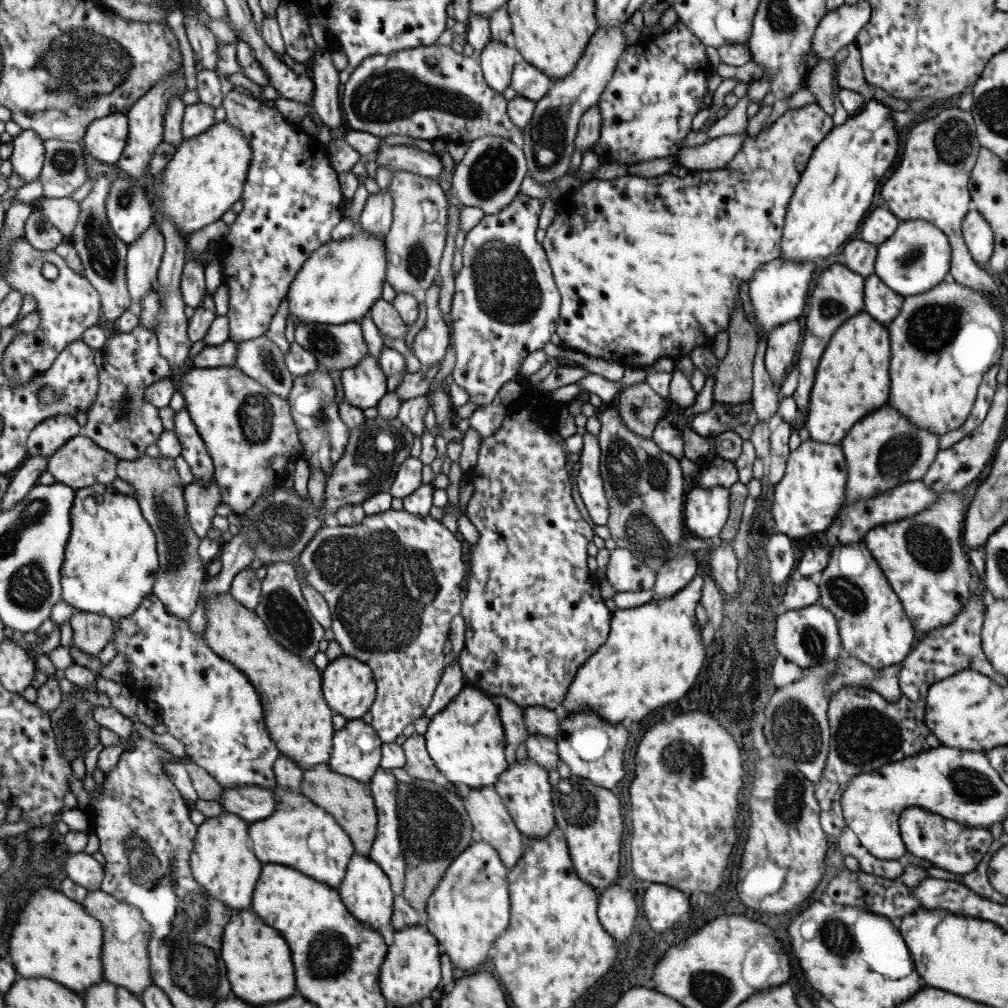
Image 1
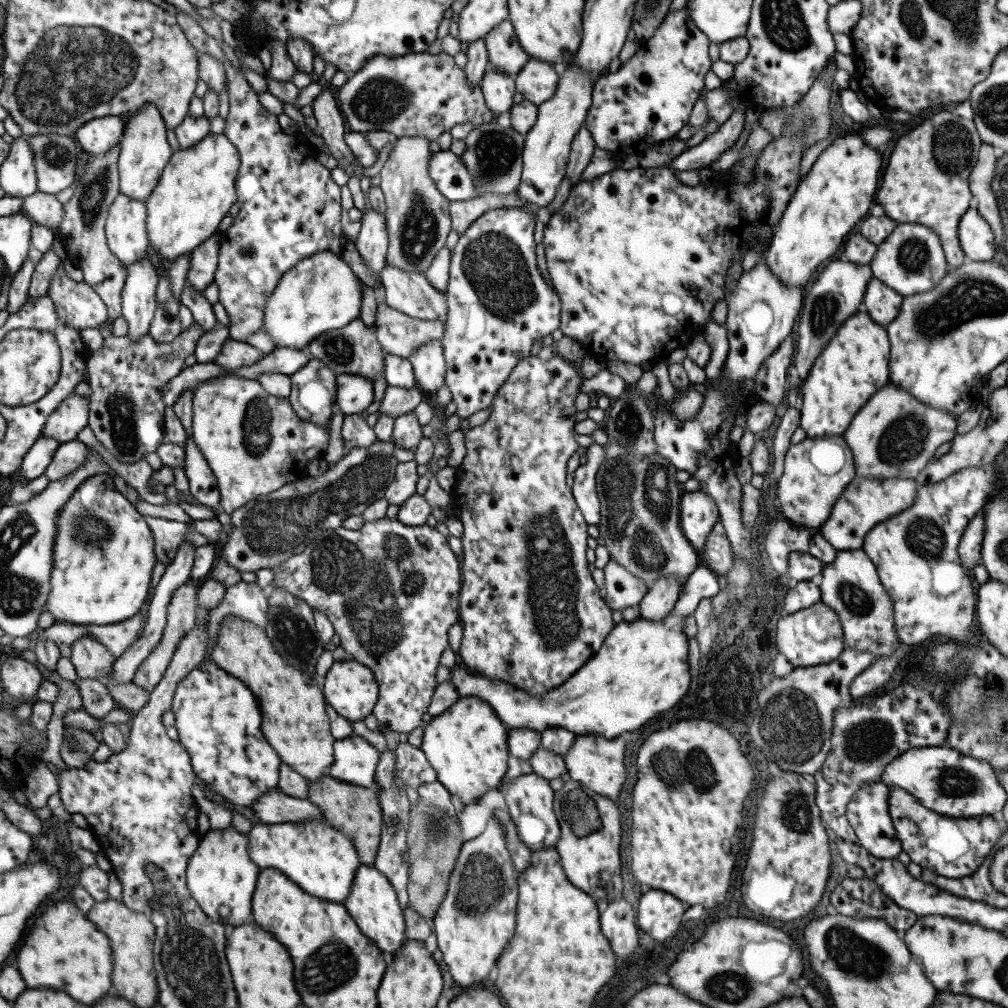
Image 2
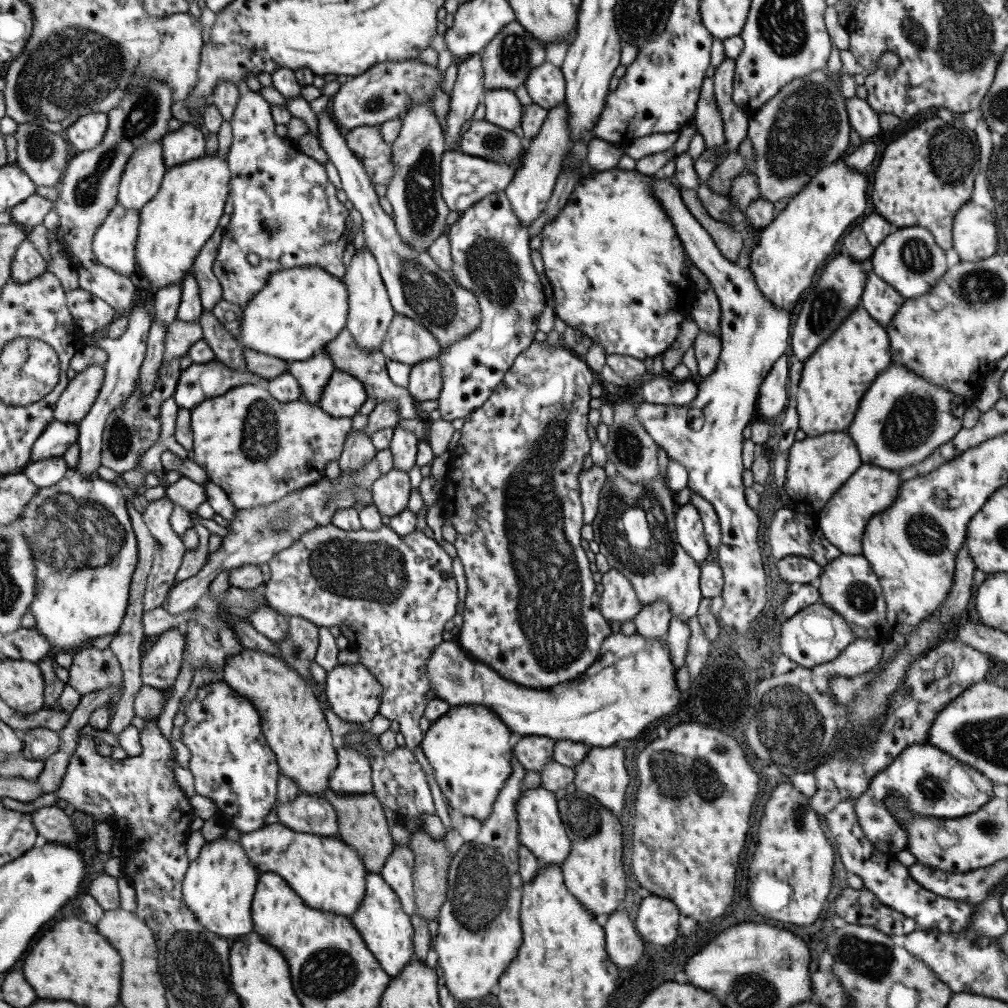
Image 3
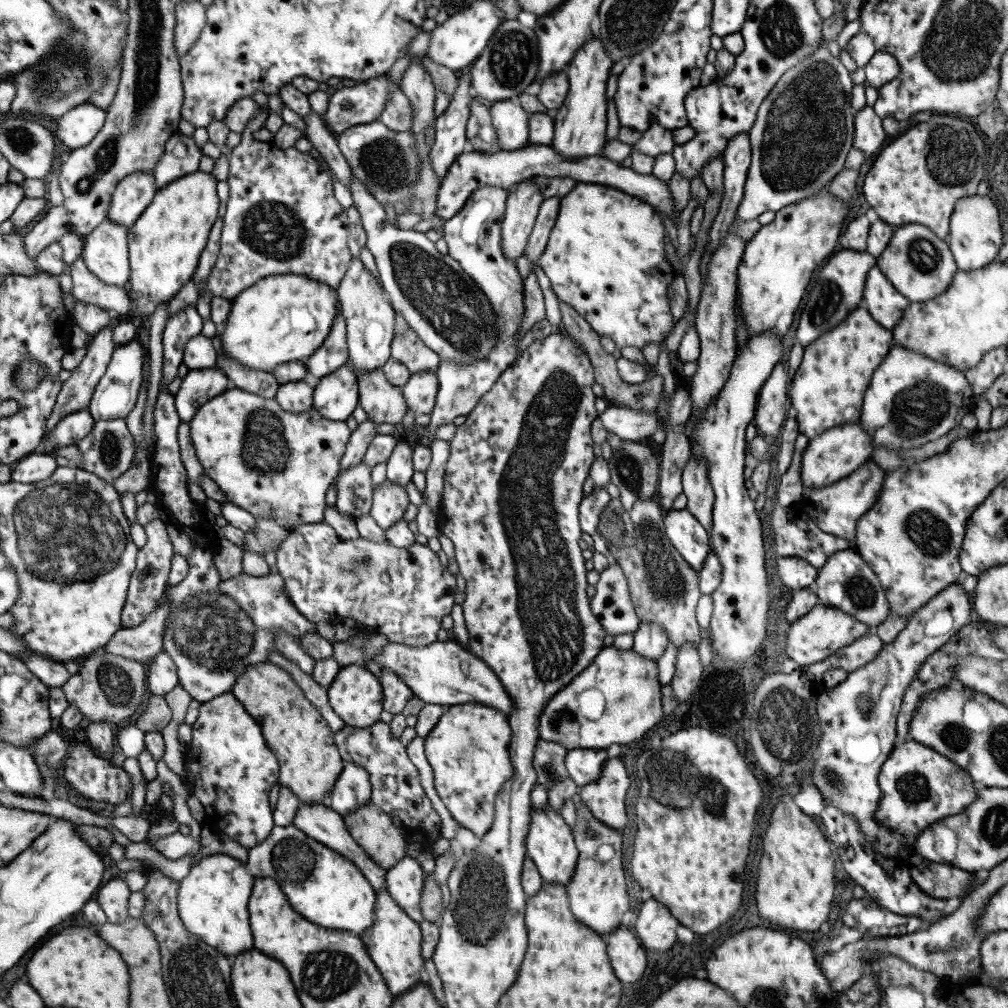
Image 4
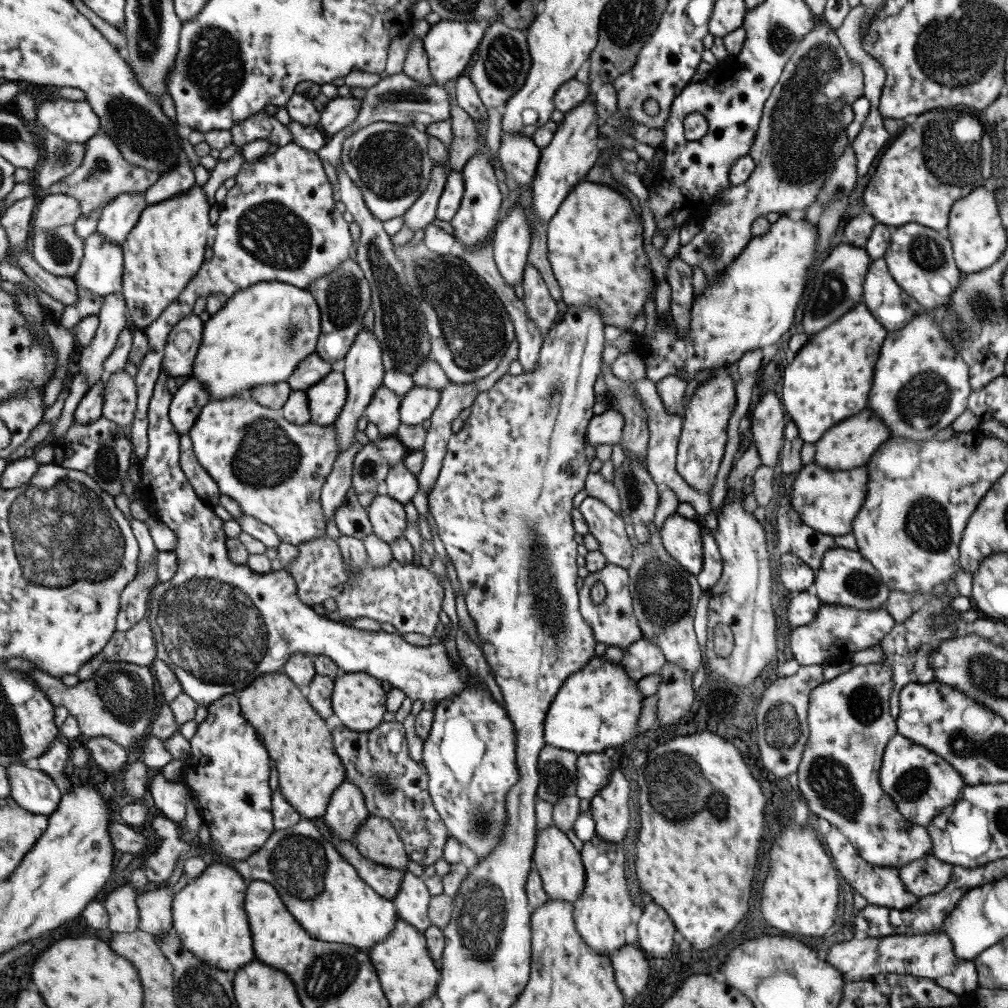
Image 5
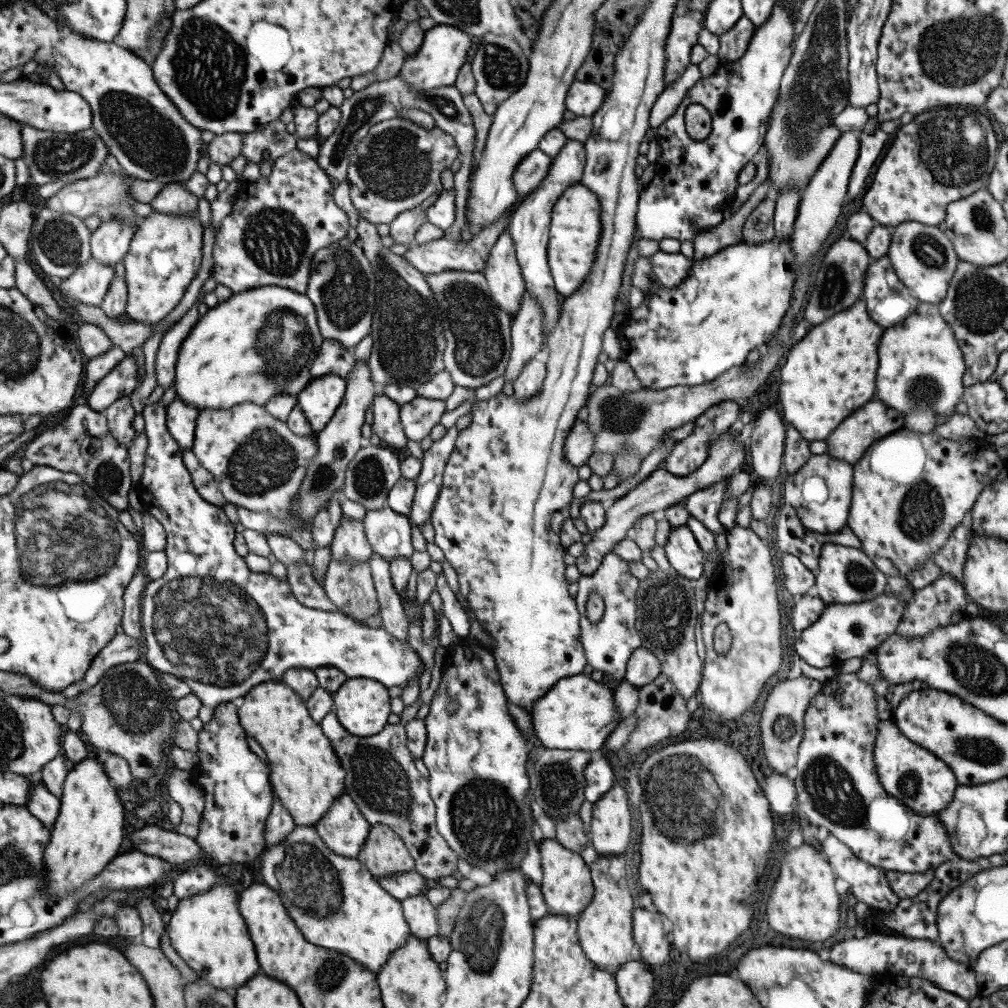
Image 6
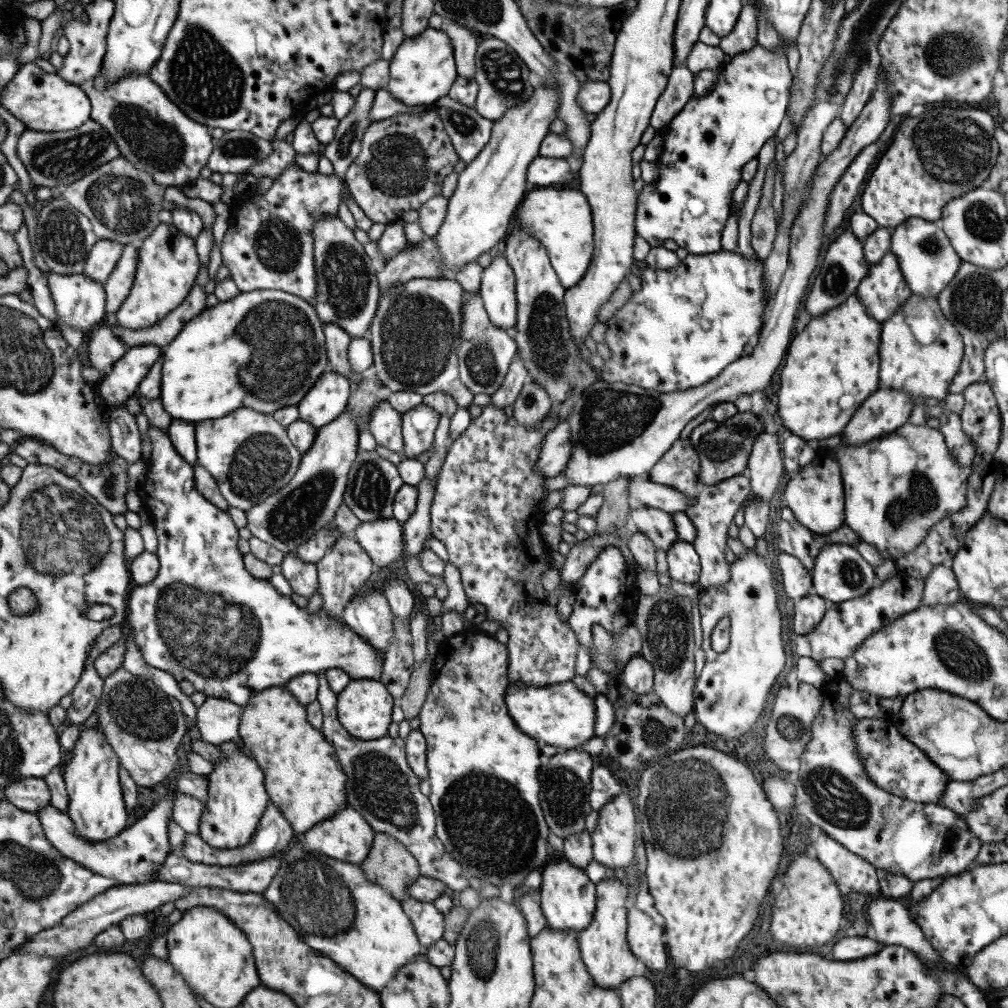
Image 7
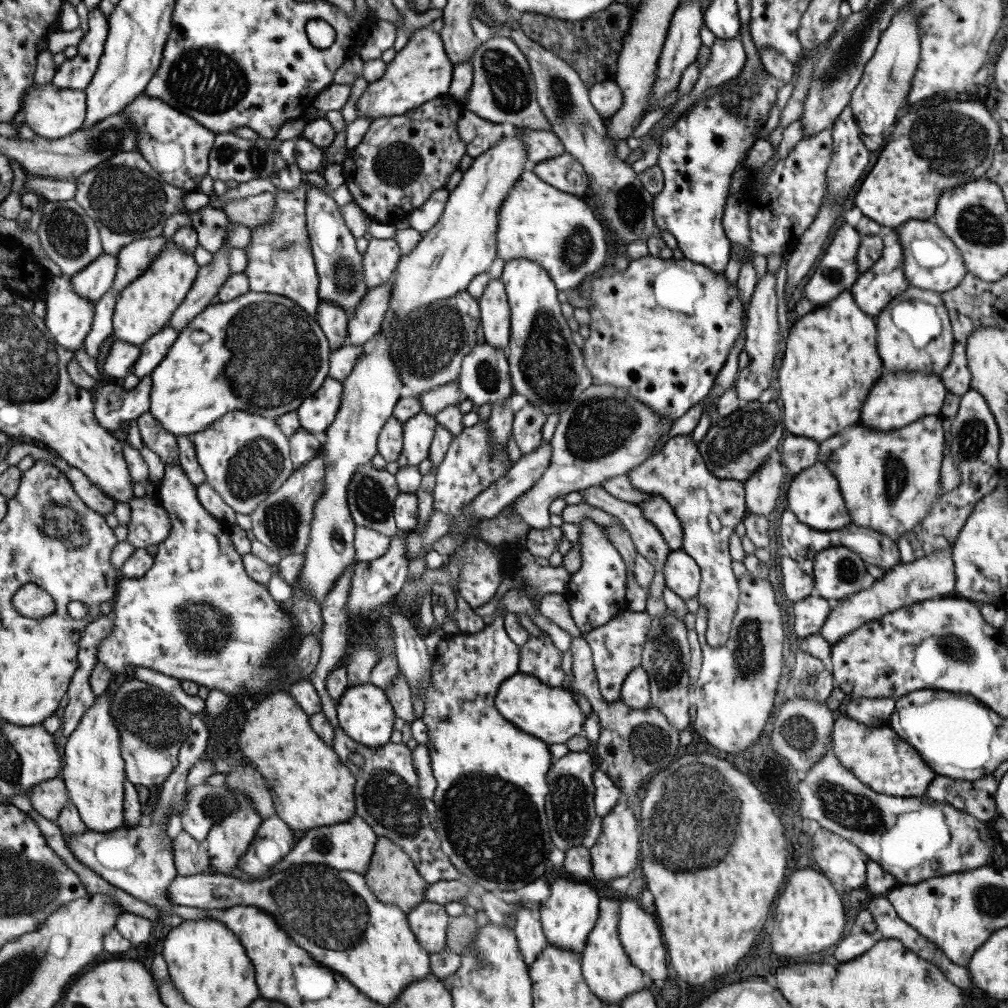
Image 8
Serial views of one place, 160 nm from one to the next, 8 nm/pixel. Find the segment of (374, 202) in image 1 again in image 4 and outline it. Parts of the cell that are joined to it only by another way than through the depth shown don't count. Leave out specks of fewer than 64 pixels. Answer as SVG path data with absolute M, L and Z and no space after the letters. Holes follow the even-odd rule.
M352 258L346 268L343 278L334 289L340 313L344 318L346 345L351 372L355 378L367 376L367 372L373 372L375 368L382 368L390 357L390 342L394 327L395 311L390 303L383 299L383 291L369 270L359 261Z

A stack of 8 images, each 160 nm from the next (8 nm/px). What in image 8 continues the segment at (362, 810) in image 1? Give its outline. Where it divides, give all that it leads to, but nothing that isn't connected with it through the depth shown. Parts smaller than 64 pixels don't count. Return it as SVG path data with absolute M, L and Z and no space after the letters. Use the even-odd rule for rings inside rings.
M376 837L368 867L362 875L377 900L400 908L405 914L424 900L426 882L419 876L409 856L406 856L401 847L385 837Z

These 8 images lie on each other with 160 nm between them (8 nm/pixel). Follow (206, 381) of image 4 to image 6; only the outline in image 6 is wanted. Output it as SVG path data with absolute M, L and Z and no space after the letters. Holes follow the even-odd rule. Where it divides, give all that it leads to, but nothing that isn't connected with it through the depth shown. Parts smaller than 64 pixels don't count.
M175 399L166 406L166 427L171 438L180 446L181 450L189 449L192 445L194 424L198 410L186 402Z

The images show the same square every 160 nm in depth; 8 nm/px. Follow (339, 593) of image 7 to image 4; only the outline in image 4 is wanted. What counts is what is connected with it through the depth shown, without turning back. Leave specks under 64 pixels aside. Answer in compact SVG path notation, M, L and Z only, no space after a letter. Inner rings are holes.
M359 461L351 468L336 475L336 499L334 507L339 514L356 518L368 514L372 499L370 468Z

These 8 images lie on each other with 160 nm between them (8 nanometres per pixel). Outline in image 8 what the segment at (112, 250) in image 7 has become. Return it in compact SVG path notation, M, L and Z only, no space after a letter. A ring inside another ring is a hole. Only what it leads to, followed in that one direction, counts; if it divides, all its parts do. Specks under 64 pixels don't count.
M101 251L87 266L68 277L74 293L95 303L110 290L116 271L116 257Z

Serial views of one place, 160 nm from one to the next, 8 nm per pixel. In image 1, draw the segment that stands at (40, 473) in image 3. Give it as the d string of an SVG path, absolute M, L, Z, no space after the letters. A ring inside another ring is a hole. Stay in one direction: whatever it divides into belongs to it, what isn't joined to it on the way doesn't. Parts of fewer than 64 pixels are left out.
M73 435L64 442L55 452L46 457L45 470L53 478L69 488L85 488L93 484L109 485L116 478L116 466L118 460L110 452L98 447L90 438L83 435Z

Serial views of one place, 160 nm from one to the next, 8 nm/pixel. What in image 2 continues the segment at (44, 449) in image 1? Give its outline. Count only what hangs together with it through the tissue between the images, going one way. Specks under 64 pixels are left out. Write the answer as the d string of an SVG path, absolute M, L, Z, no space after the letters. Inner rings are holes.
M72 392L48 416L40 436L64 443L76 438L77 433L87 427L88 398Z

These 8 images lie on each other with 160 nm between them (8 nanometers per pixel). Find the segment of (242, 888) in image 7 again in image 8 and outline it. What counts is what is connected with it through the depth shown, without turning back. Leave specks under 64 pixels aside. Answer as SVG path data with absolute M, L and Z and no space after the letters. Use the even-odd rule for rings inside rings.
M353 816L347 824L334 824L328 827L315 827L304 831L305 835L295 842L293 848L286 855L281 857L265 876L251 876L241 869L233 869L228 872L229 876L242 880L256 880L267 878L276 872L283 871L287 867L299 863L323 863L338 871L351 871L363 874L368 867L370 856L376 842L376 834L369 828L369 825L360 817Z

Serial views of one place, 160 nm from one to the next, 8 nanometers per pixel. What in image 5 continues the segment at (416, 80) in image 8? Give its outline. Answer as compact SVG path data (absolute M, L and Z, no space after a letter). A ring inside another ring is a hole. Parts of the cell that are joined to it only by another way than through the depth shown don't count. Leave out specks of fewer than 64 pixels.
M440 19L437 23L430 25L429 30L422 36L421 42L428 60L428 69L433 84L443 86L445 81L456 80L465 70L465 66L471 60L471 54L483 38L485 29L490 25L487 19L478 21L457 22Z

